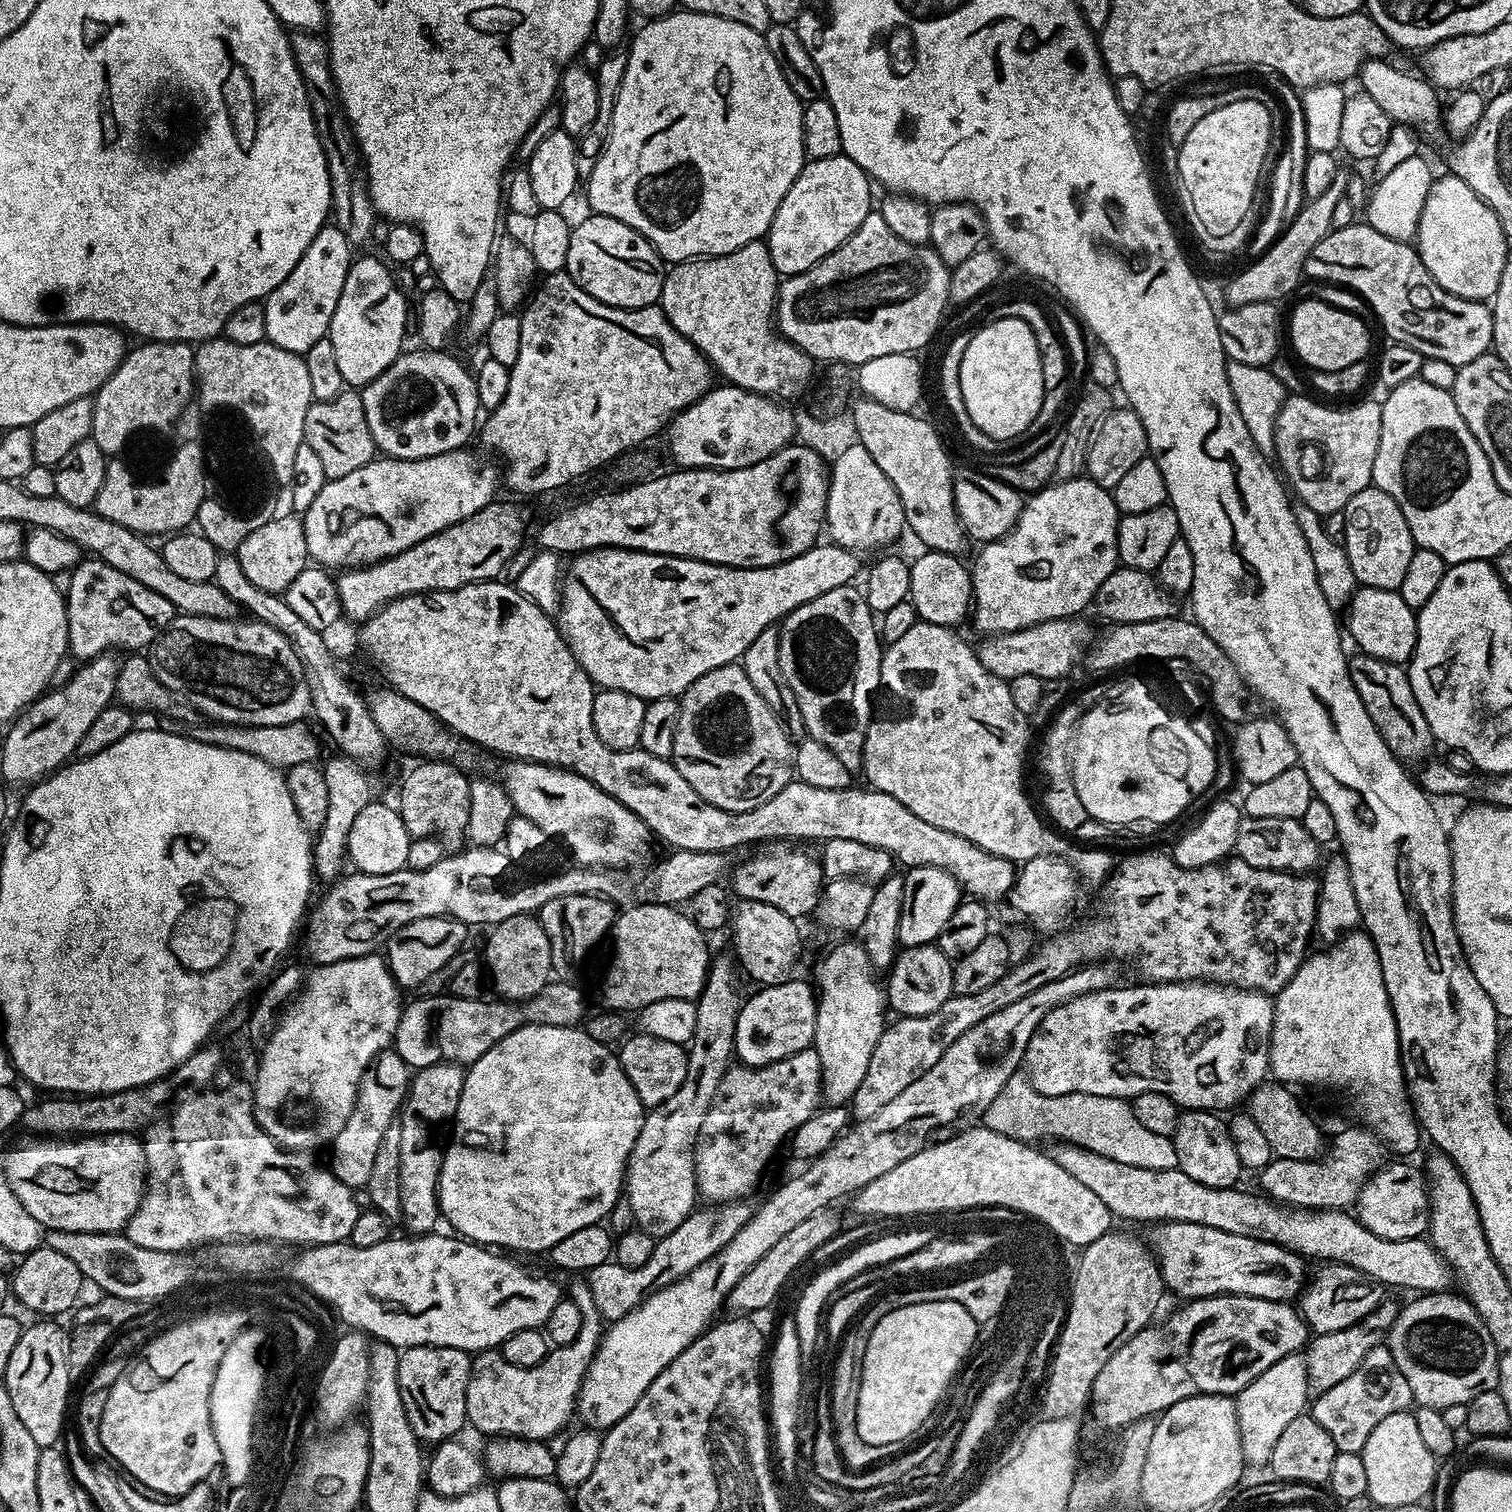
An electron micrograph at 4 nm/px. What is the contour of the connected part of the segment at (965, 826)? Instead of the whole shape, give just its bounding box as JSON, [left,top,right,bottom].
[862,622,1045,862]

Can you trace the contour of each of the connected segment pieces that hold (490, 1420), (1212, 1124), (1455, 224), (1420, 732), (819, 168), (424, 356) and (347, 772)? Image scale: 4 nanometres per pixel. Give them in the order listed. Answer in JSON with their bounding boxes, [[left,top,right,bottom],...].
[[466,1298,602,1441],[1174,1110,1242,1188],[1414,174,1510,301],[1348,654,1434,762],[766,154,874,278],[360,350,482,460],[312,754,376,882]]

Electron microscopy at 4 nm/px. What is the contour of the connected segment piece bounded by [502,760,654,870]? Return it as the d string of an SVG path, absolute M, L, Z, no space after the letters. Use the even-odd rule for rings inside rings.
M513 760L505 763L502 783L508 792L515 815L525 816L538 830L542 830L549 838L561 840L568 847L568 852L573 856L577 865L585 868L618 868L632 870L648 856L648 843L653 843L654 837L646 822L638 818L622 802L610 798L594 782L582 778L576 772L565 768L555 768L553 764L533 764L531 760Z

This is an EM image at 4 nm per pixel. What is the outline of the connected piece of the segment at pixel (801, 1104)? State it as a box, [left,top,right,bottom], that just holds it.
[696,1047,822,1206]

